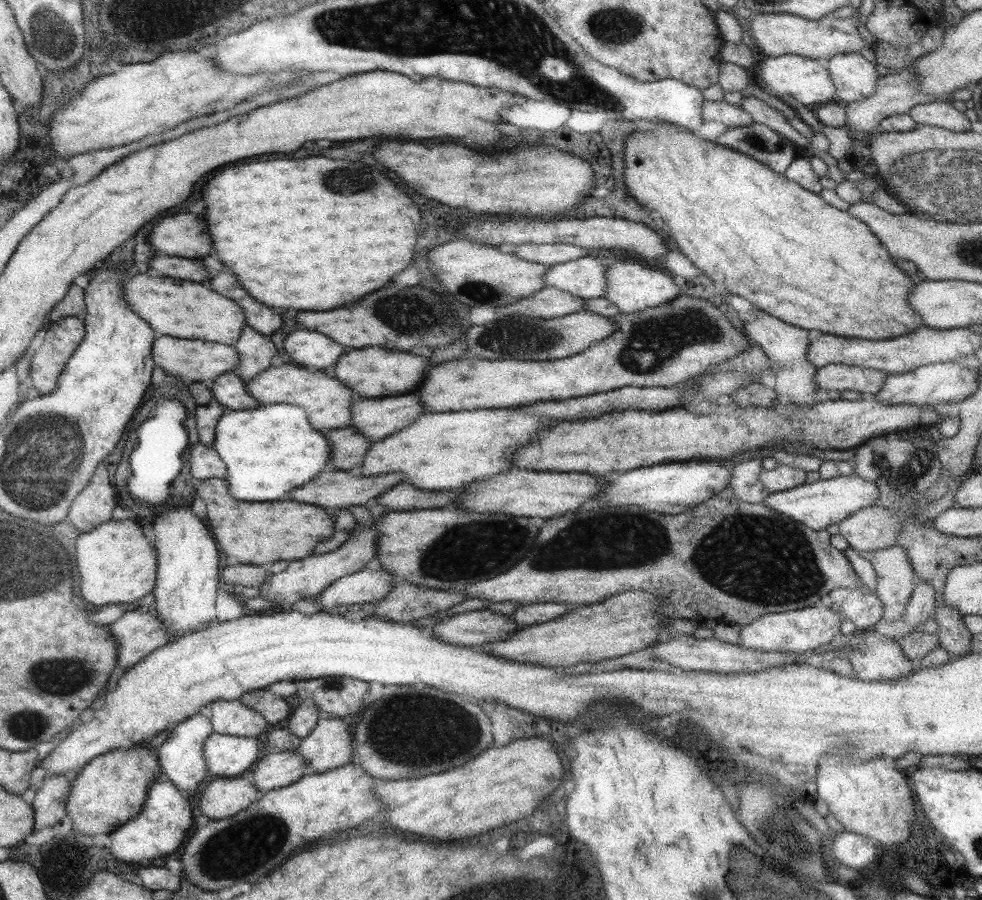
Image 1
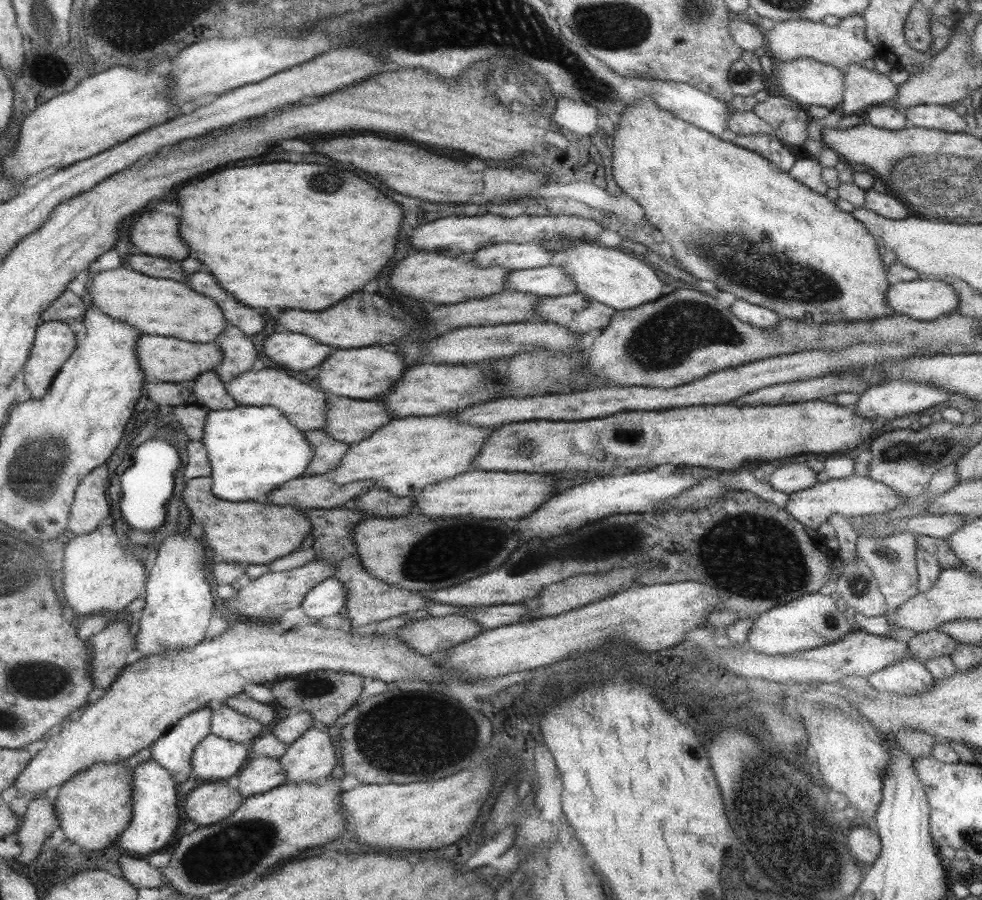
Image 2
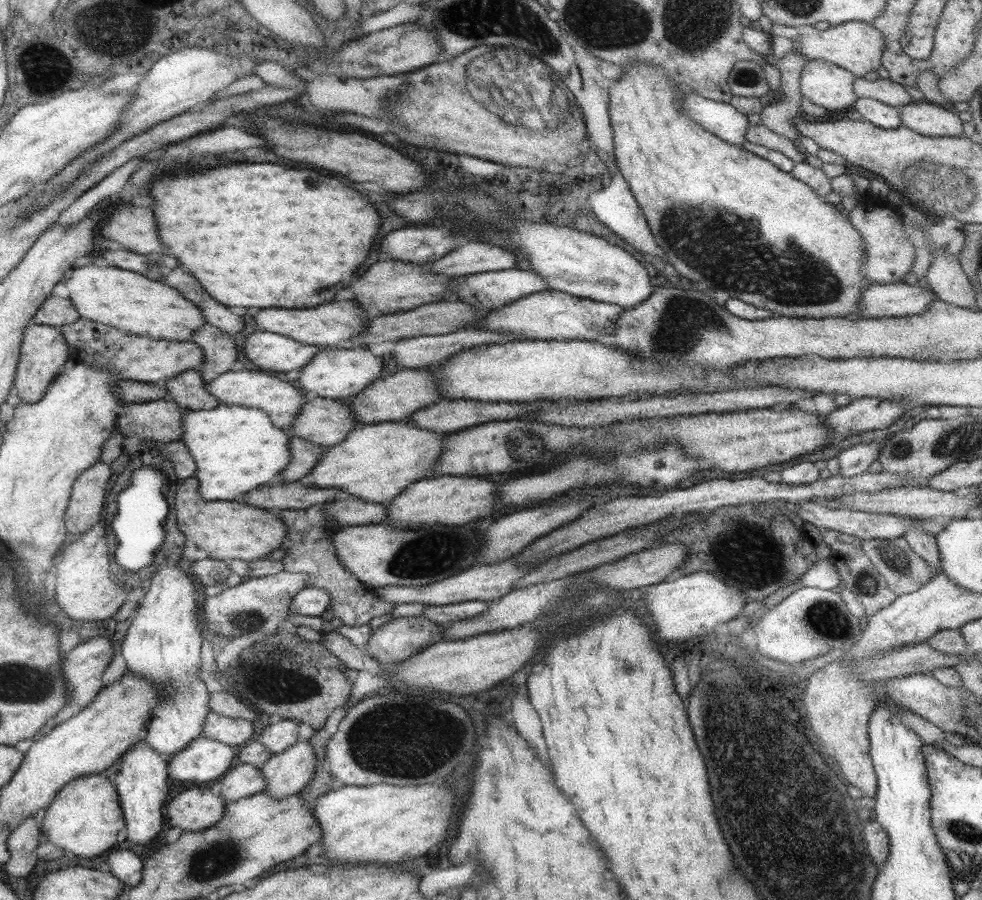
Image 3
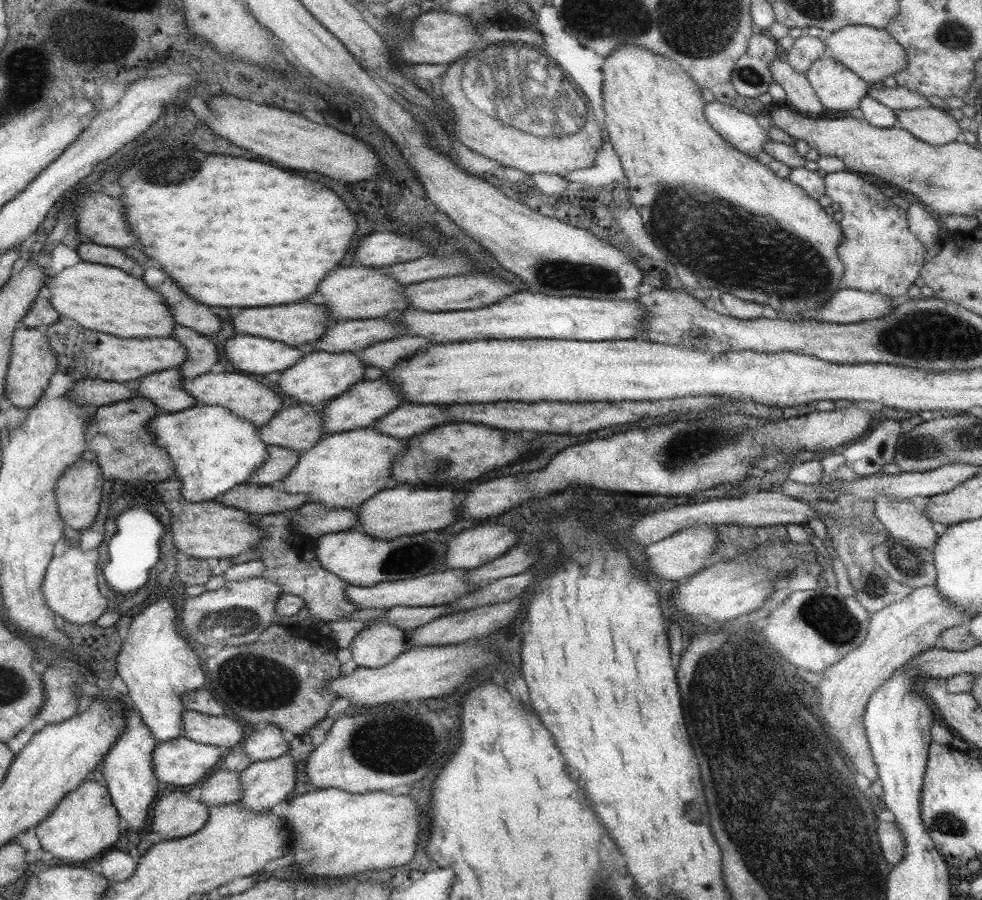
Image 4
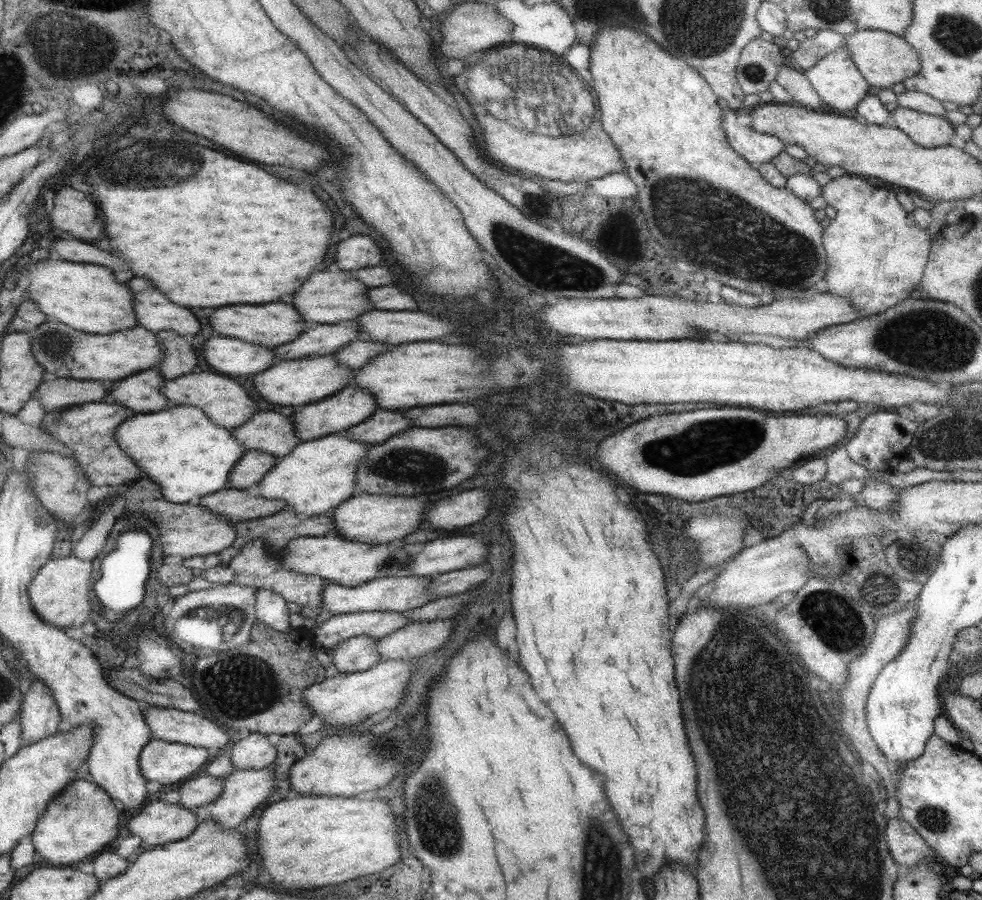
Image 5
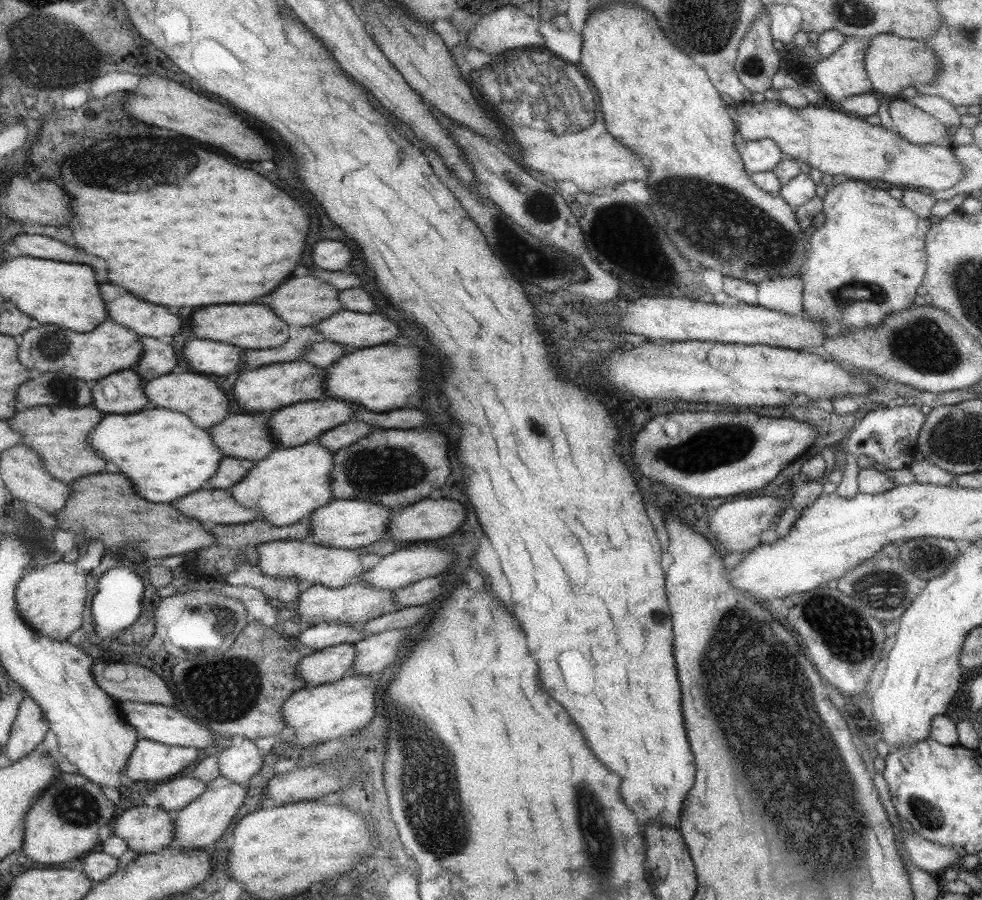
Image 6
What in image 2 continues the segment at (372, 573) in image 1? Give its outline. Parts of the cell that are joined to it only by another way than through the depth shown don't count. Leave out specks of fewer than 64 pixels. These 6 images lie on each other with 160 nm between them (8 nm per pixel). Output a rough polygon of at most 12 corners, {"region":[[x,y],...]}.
{"region":[[330,576],[300,602],[311,619],[342,611],[344,588]]}

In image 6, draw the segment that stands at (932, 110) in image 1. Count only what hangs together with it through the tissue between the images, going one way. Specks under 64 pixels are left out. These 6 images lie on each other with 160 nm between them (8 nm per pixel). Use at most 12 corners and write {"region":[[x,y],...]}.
{"region":[[903,97],[890,101],[896,134],[953,147],[951,131]]}

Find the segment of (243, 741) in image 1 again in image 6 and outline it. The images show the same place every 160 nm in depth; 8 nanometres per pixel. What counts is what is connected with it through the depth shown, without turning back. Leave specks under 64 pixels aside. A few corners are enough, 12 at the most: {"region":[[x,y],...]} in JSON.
{"region":[[139,738],[122,770],[165,781],[197,758],[191,746]]}

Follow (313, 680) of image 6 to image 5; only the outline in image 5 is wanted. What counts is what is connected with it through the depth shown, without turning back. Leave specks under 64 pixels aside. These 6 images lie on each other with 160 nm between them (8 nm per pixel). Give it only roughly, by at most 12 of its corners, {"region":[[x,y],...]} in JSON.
{"region":[[364,634],[328,651],[329,672],[359,672],[381,661]]}

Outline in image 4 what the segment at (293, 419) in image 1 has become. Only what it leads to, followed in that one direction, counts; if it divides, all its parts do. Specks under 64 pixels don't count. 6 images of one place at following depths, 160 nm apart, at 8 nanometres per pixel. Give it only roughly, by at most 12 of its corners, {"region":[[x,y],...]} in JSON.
{"region":[[195,404],[148,422],[187,502],[266,461],[257,426]]}

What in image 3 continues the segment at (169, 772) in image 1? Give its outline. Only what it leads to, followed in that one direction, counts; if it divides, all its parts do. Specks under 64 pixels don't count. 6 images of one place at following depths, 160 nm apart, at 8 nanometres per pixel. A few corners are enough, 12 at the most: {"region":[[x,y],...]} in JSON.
{"region":[[163,564],[120,652],[165,685],[144,737],[164,758],[201,735],[197,586]]}

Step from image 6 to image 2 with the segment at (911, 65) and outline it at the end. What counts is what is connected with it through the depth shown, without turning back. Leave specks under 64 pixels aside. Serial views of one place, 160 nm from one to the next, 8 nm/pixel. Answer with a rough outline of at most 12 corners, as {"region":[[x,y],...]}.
{"region":[[861,14],[833,26],[782,20],[763,32],[767,56],[844,69],[876,56]]}

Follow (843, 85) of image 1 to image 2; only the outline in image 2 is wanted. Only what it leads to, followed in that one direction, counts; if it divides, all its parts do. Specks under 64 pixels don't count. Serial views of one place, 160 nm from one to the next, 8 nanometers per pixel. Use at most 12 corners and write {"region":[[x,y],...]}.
{"region":[[850,64],[838,110],[845,116],[885,104],[898,86],[887,74]]}

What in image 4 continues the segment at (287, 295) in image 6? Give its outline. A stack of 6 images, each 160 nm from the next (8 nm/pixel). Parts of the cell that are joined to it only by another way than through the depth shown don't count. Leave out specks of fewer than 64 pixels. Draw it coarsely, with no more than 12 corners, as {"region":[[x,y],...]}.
{"region":[[333,268],[317,292],[333,320],[390,317],[404,286],[379,268]]}

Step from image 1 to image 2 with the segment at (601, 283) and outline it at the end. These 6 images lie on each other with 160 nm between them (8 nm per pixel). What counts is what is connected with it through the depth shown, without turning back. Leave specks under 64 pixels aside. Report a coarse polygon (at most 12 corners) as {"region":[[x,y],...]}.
{"region":[[555,262],[514,270],[505,289],[554,297],[577,291]]}

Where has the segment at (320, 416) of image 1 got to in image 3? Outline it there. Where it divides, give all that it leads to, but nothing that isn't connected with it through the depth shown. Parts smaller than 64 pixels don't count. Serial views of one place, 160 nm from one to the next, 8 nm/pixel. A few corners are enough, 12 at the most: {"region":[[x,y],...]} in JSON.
{"region":[[261,370],[206,381],[219,403],[262,410],[287,430],[308,398]]}

